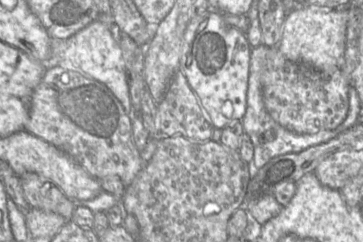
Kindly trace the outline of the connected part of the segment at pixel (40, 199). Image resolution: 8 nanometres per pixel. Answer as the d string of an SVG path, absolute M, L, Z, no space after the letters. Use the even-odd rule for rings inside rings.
M25 172L19 179L30 208L57 213L70 221L76 205L55 184L34 172Z

